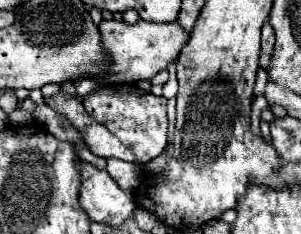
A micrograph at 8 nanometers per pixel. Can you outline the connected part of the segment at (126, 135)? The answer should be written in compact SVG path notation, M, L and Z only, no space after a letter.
M111 84L87 94L83 106L89 116L107 126L127 148L133 150L139 164L147 164L163 152L167 144L167 100L163 96L155 96L133 84Z

